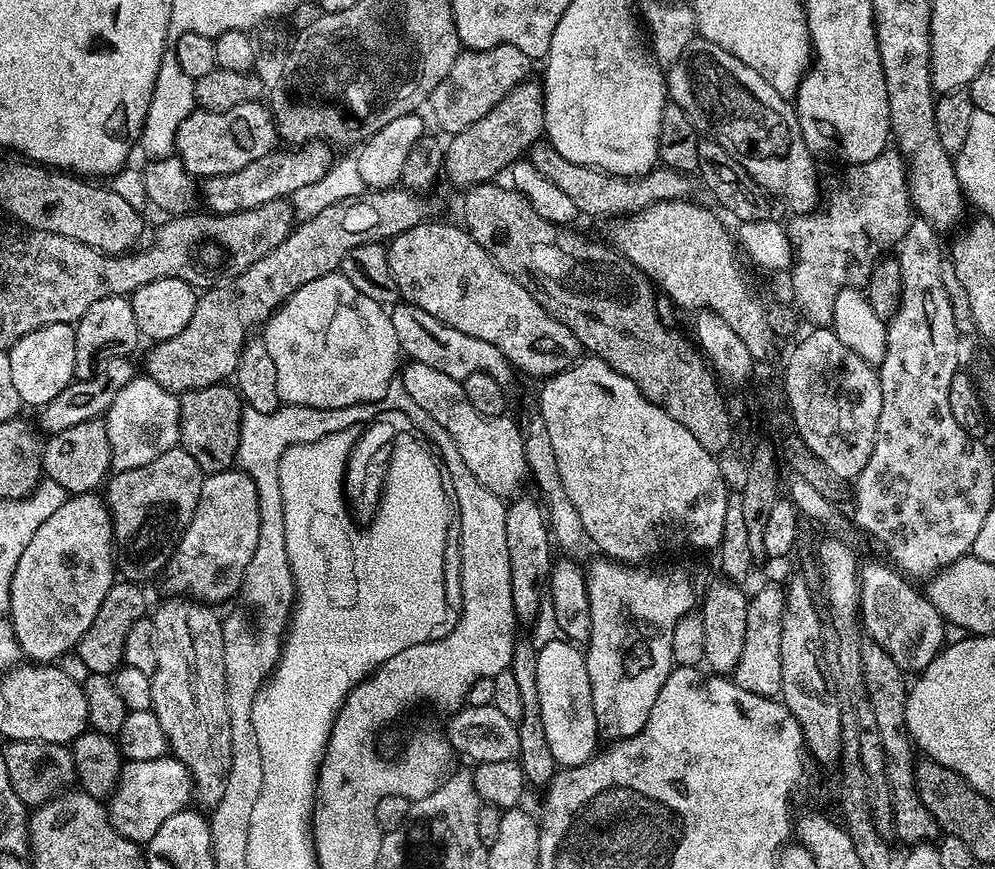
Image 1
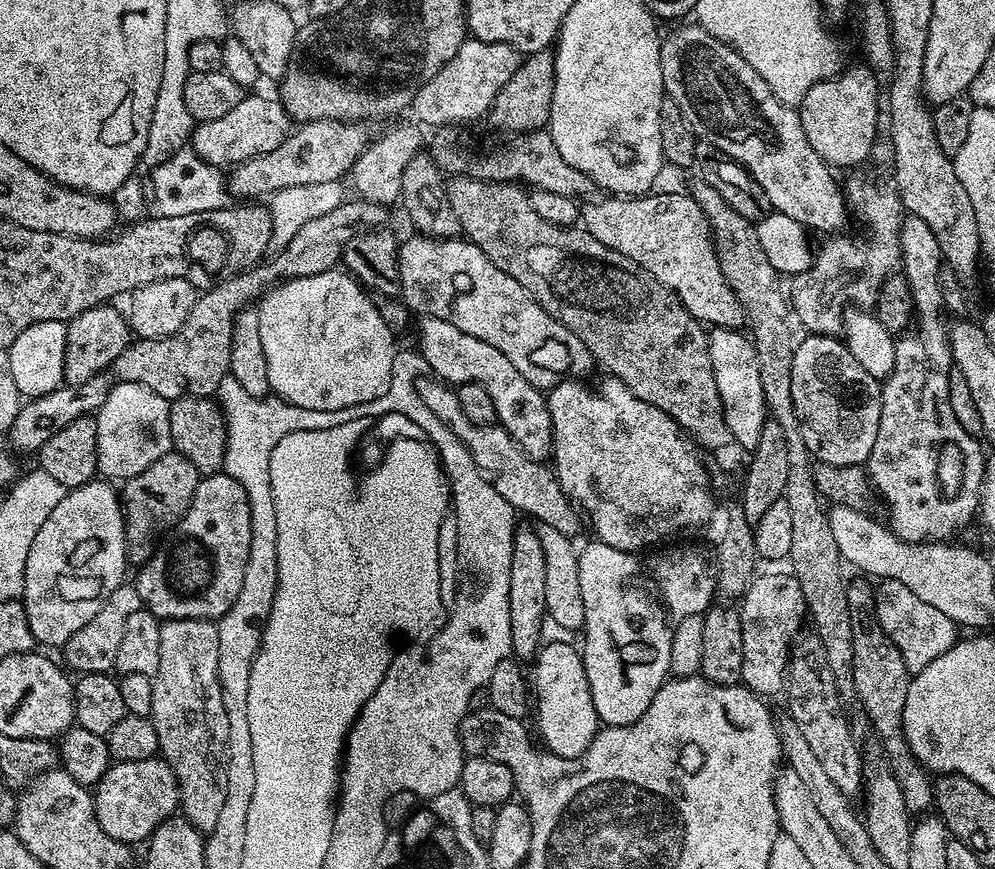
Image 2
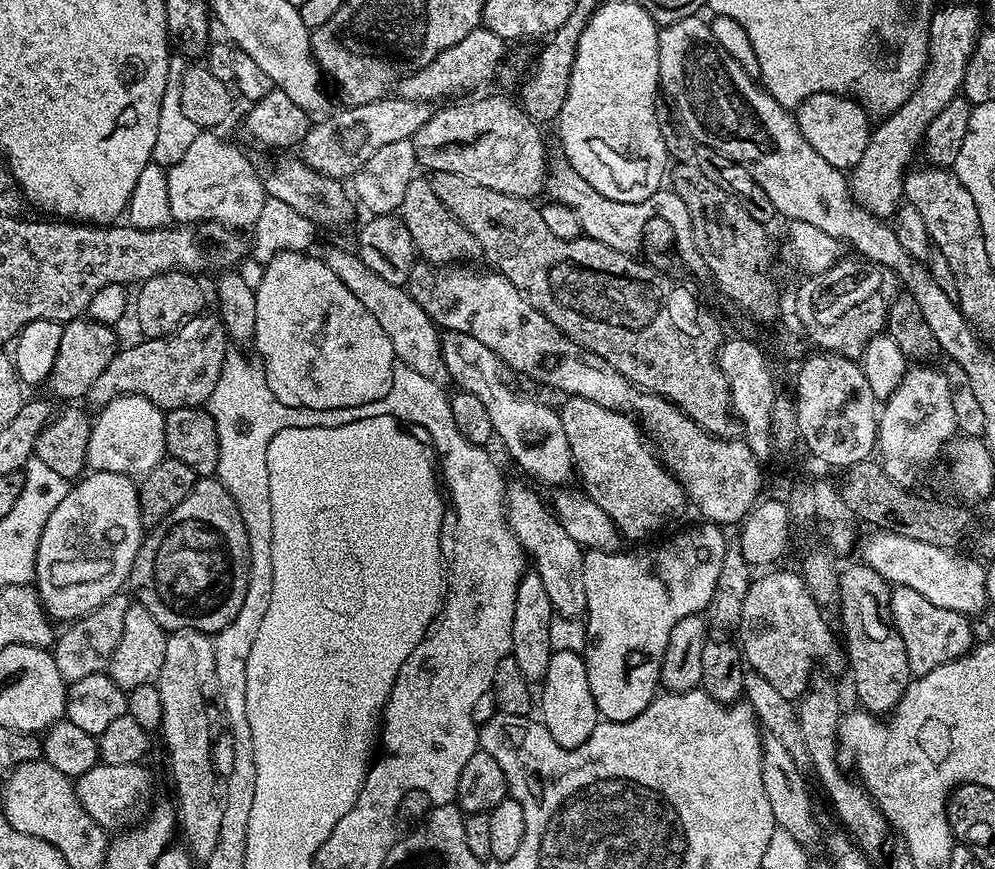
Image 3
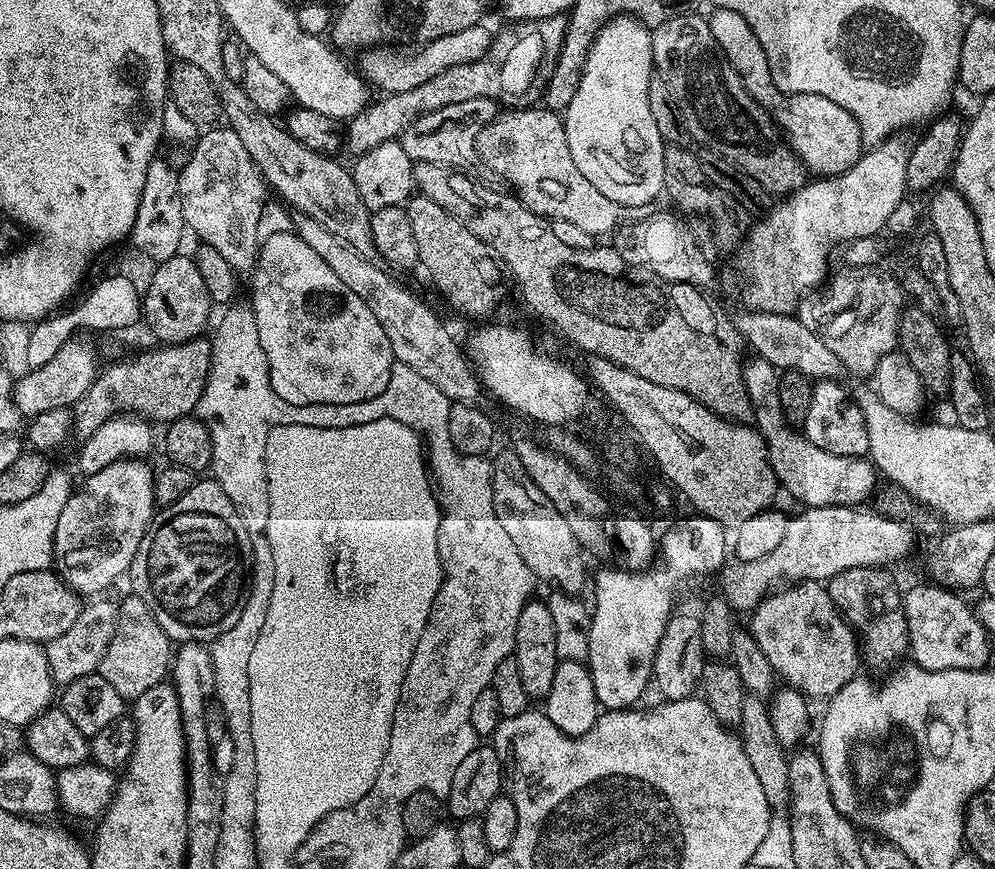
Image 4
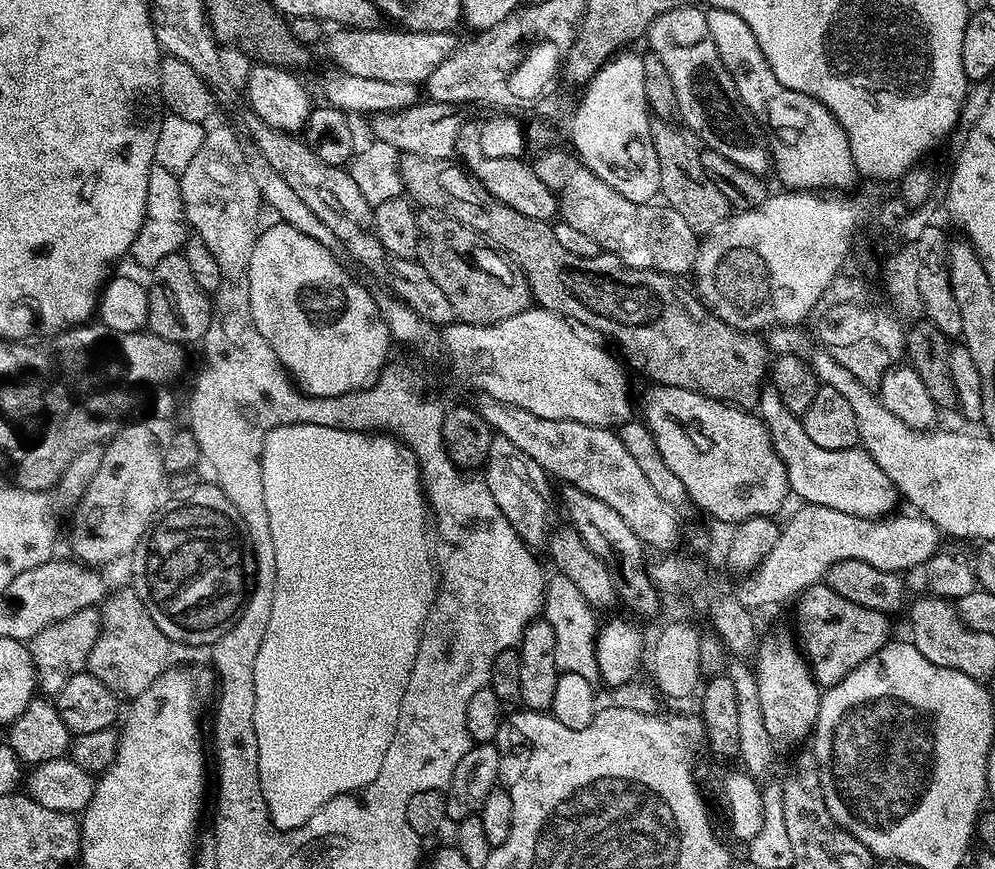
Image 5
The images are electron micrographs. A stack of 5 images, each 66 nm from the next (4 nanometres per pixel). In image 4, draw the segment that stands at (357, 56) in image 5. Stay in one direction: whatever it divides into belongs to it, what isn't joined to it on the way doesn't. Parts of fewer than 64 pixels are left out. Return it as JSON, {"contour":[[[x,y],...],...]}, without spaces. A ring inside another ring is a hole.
{"contour":[[[481,22],[474,26],[466,26],[466,30],[458,30],[458,34],[446,34],[442,38],[434,38],[434,42],[423,45],[419,50],[397,50],[392,46],[374,46],[363,49],[359,53],[360,66],[364,80],[373,89],[381,88],[381,93],[405,92],[414,90],[414,86],[422,86],[422,82],[430,82],[442,70],[450,70],[450,66],[462,66],[480,60],[492,45],[493,29]]]}

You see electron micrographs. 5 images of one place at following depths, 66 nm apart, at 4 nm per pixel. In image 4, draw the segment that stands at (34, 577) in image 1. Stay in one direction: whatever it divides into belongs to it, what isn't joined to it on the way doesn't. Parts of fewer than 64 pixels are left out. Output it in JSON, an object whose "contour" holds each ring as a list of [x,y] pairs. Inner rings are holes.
{"contour":[[[140,458],[115,460],[106,470],[84,476],[84,485],[73,491],[62,506],[54,530],[52,558],[55,571],[73,592],[84,598],[104,594],[132,565],[148,523],[154,515],[156,486],[154,468]]]}

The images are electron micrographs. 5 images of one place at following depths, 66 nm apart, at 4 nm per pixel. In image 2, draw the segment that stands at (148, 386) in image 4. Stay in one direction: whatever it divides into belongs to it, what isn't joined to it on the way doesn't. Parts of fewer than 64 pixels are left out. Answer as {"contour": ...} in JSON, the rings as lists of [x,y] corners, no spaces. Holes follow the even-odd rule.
{"contour":[[[359,198],[338,205],[330,214],[313,218],[298,230],[288,245],[275,253],[272,261],[261,262],[255,268],[213,284],[201,291],[194,302],[194,310],[174,334],[157,340],[137,339],[129,343],[118,358],[114,358],[111,371],[121,382],[138,381],[160,397],[174,401],[184,396],[212,396],[231,373],[231,339],[237,313],[259,301],[269,288],[299,276],[333,271],[341,263],[344,247],[353,235],[387,225],[389,209],[382,204]],[[352,200],[352,201],[351,201]],[[269,263],[269,264],[268,264]],[[253,300],[253,301],[251,301]]]}

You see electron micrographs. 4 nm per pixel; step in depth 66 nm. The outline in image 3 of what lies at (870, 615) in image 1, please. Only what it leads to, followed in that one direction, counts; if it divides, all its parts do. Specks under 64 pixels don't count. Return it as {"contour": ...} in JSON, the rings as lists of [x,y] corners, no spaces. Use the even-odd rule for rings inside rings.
{"contour":[[[909,586],[893,587],[890,610],[892,625],[896,627],[898,634],[902,634],[902,646],[906,646],[908,670],[913,677],[926,674],[951,660],[957,660],[959,656],[965,656],[974,647],[971,624],[973,621],[967,615],[934,605]]]}

